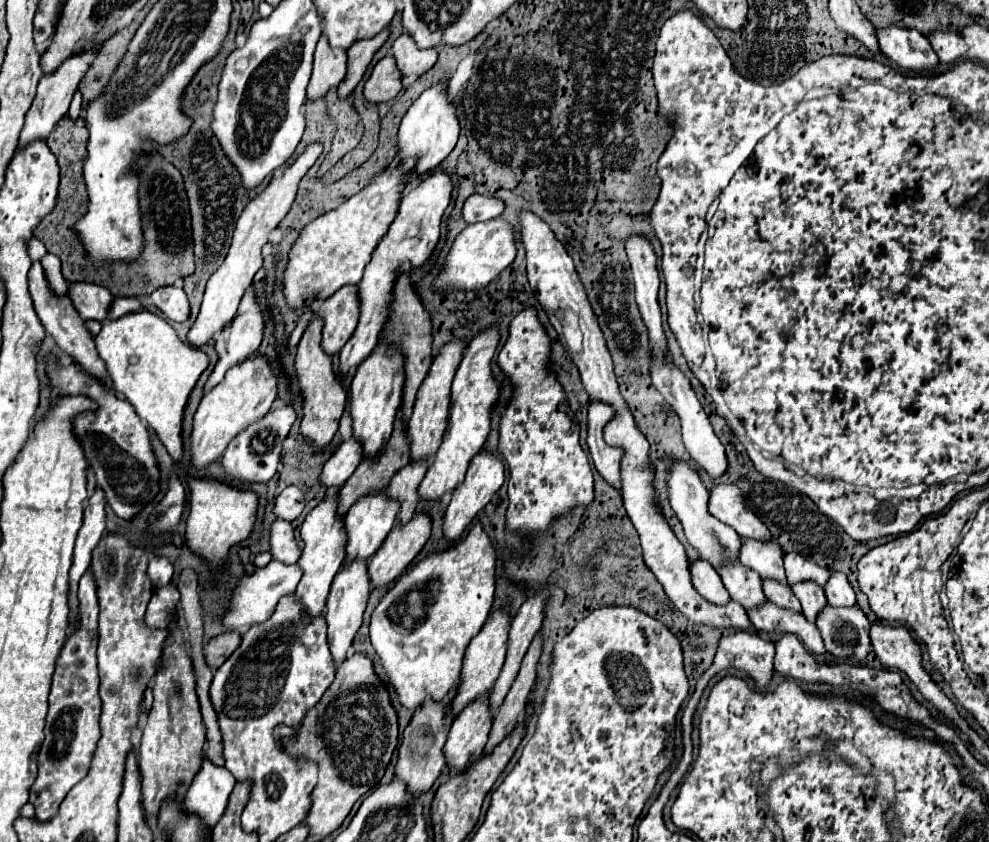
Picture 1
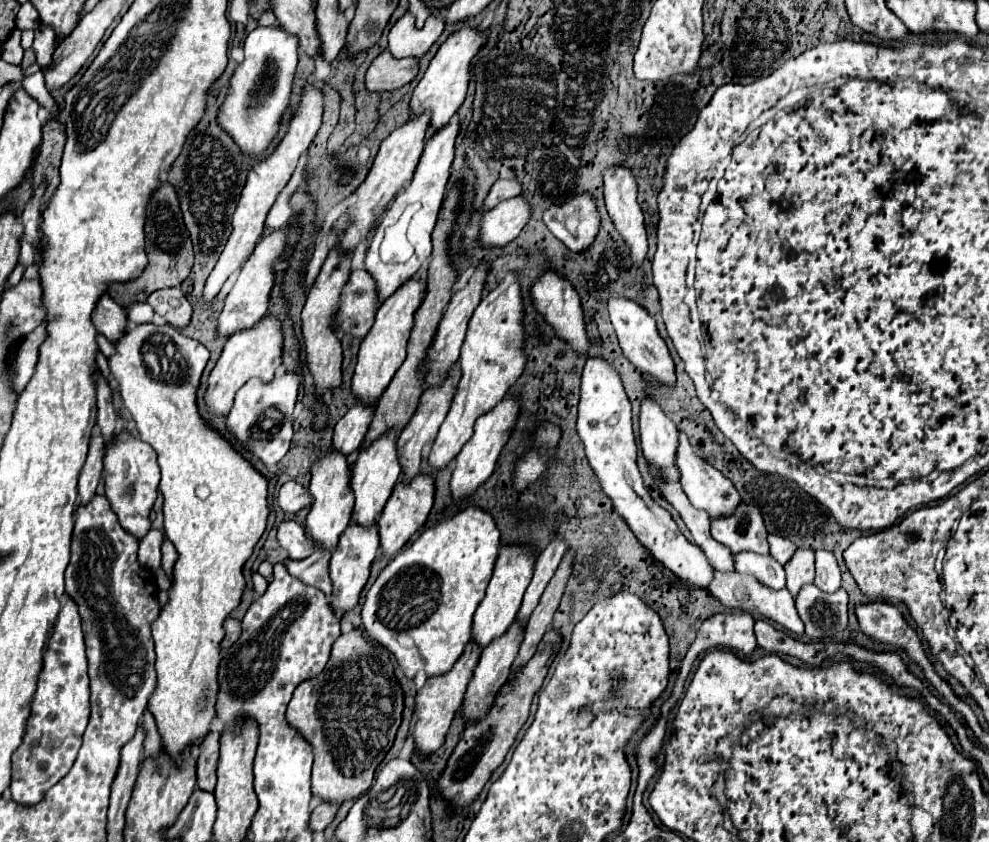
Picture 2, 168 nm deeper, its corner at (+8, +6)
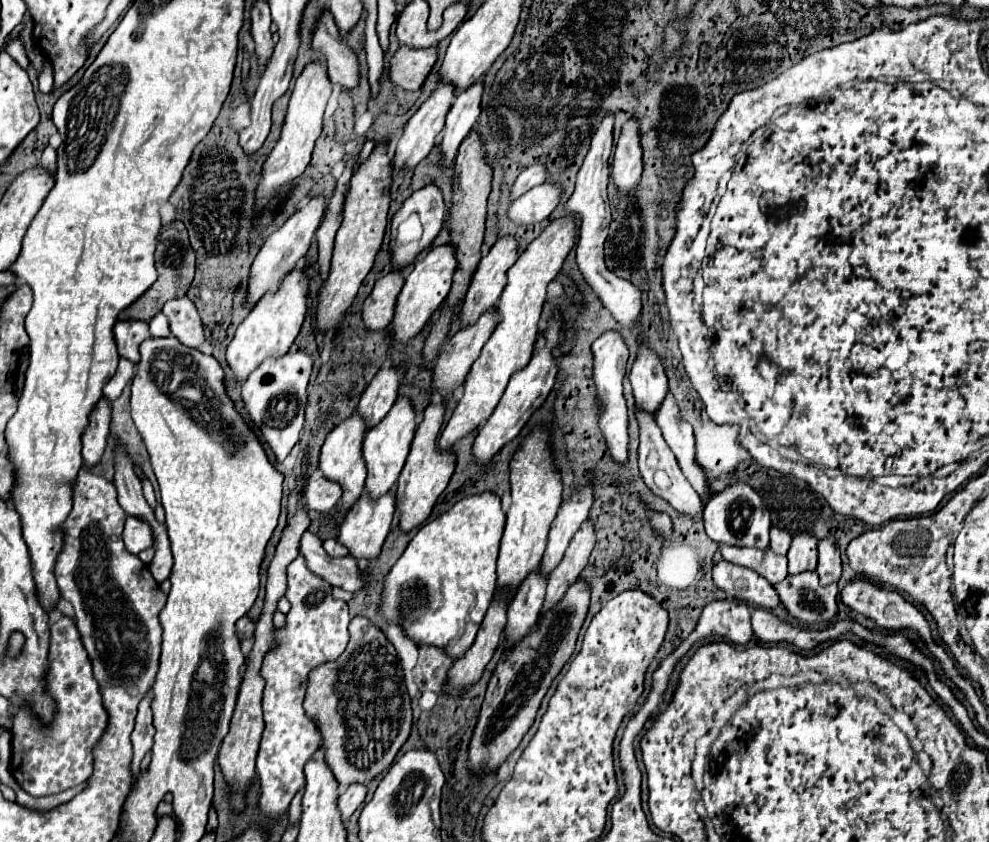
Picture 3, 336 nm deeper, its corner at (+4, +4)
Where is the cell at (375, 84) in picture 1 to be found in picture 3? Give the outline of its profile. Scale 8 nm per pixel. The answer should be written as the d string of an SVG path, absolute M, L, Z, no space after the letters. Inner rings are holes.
M399 47L391 61L391 81L407 91L419 91L437 61L437 47Z

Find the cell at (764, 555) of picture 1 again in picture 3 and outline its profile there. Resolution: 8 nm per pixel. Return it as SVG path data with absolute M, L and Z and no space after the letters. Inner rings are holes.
M731 483L723 491L711 495L703 509L703 523L707 535L719 545L739 545L739 547L755 547L765 549L769 545L769 511L763 505L759 493L747 483Z

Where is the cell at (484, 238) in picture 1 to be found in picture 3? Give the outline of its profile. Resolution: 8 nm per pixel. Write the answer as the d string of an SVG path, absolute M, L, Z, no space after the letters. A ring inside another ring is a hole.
M543 183L539 187L533 187L513 201L513 205L509 207L509 219L519 225L539 223L553 213L561 195L563 187L559 183Z

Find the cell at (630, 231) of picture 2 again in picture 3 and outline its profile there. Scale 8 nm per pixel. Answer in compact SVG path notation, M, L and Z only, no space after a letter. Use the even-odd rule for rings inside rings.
M633 117L623 125L623 131L617 141L617 149L615 149L613 171L611 171L613 183L623 193L635 191L635 187L641 179L641 171L643 171L641 157L643 157L643 149L641 149L641 141L639 141L639 123Z

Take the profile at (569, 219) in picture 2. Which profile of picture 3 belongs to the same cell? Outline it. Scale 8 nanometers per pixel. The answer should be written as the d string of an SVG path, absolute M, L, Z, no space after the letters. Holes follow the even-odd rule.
M607 113L591 137L591 147L583 161L583 167L579 169L575 191L565 207L569 213L579 215L579 221L581 221L579 241L577 241L579 271L583 273L591 289L599 295L603 305L613 313L613 317L625 327L635 327L639 323L639 313L641 313L641 291L631 281L611 273L603 259L603 243L607 239L607 231L611 223L611 209L607 201L607 177L609 177L607 159L611 155L611 147L613 147L613 113Z

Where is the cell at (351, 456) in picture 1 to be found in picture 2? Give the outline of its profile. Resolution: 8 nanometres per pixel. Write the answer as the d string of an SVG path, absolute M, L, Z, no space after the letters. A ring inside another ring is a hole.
M357 403L353 409L349 409L349 413L343 419L339 419L339 423L335 425L333 451L339 451L345 457L357 451L363 443L371 419L373 419L371 407L363 407Z

